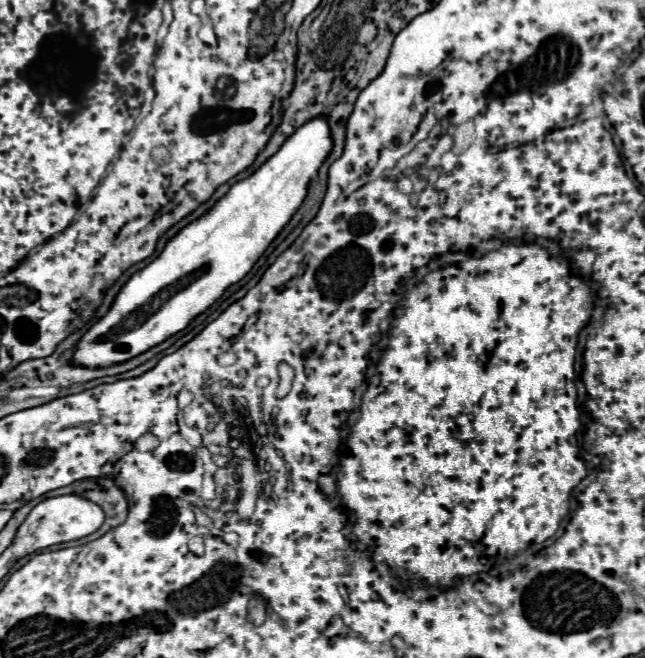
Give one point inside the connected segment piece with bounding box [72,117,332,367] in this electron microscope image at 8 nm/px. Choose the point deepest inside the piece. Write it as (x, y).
(211, 253)

